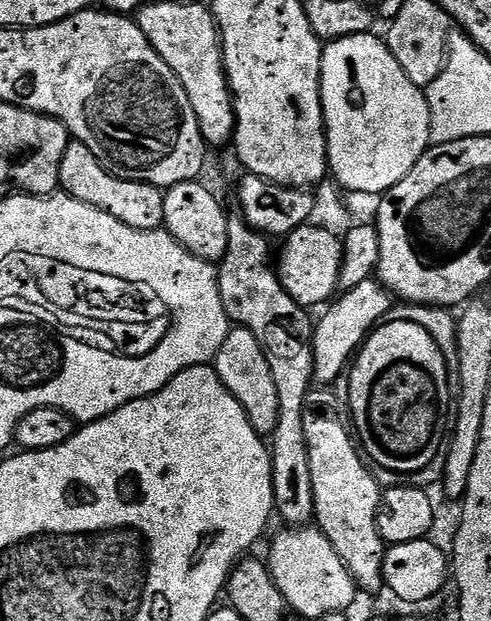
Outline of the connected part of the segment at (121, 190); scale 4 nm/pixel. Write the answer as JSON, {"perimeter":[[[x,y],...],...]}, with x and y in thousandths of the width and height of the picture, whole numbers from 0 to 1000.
{"perimeter":[[[143,227],[136,233],[136,246],[128,246],[128,259],[120,266],[120,301],[126,309],[210,343],[226,343],[251,362],[267,362],[267,369],[291,369],[293,372],[318,372],[334,361],[332,324],[336,308],[324,301],[312,301],[305,295],[285,295],[273,288],[251,288],[230,280],[220,269],[206,264],[177,240],[177,233]]]}

